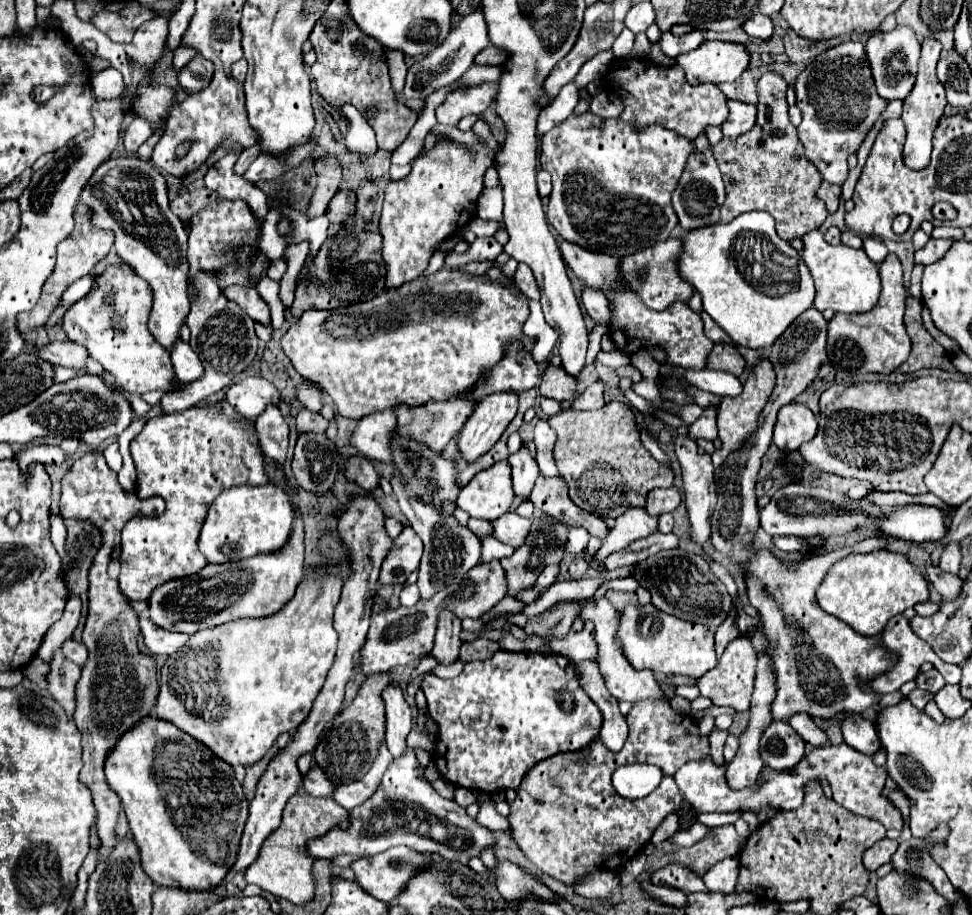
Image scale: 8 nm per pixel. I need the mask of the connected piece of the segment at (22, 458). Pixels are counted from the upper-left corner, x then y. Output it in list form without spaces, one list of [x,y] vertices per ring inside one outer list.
[[[35,444],[29,446],[27,450],[21,450],[17,454],[19,466],[29,466],[31,462],[41,462],[41,464],[57,464],[61,466],[65,462],[67,454],[59,446],[45,446],[45,444]]]

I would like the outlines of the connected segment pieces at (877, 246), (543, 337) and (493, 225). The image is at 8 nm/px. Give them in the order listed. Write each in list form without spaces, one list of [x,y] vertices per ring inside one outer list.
[[[865,238],[863,240],[863,248],[865,248],[865,252],[867,252],[867,256],[873,260],[873,262],[883,262],[885,260],[885,256],[887,256],[887,246],[881,242],[881,240],[877,240],[877,238]]]
[[[527,298],[527,302],[529,302],[531,314],[529,314],[527,322],[523,324],[523,334],[527,334],[533,340],[531,354],[533,354],[535,362],[545,362],[549,352],[555,348],[555,342],[557,342],[559,334],[545,322],[539,300]]]
[[[475,218],[471,222],[471,230],[475,232],[475,236],[493,236],[497,232],[497,228],[499,228],[497,222],[487,222],[481,218]]]

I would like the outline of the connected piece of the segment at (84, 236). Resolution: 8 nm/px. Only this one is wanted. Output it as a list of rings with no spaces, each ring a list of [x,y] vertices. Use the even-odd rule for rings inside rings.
[[[79,206],[79,208],[75,210],[75,224],[77,224],[75,230],[57,246],[57,264],[55,264],[53,274],[47,278],[47,282],[45,282],[45,286],[43,286],[43,292],[41,292],[41,298],[39,298],[37,306],[35,306],[31,312],[21,312],[21,314],[17,316],[17,328],[19,328],[21,334],[27,334],[27,332],[31,332],[31,330],[35,330],[35,328],[45,326],[47,320],[49,320],[49,316],[51,316],[51,312],[59,306],[63,292],[65,292],[75,280],[79,280],[81,276],[89,274],[89,272],[95,268],[95,264],[101,262],[101,260],[109,254],[109,250],[111,250],[111,246],[113,246],[113,234],[107,232],[107,230],[97,230],[97,228],[93,228],[93,226],[91,226],[89,210],[87,210],[85,206]]]

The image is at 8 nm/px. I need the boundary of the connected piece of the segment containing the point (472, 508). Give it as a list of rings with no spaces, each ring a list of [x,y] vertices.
[[[507,460],[479,472],[457,496],[457,506],[473,518],[495,520],[505,514],[513,502],[511,466]]]

